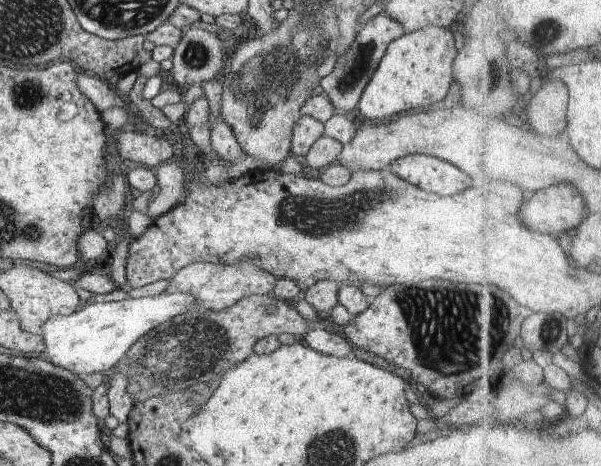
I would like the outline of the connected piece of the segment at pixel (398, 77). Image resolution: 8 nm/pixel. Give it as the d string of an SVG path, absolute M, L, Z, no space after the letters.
M428 26L404 34L386 50L374 77L362 94L359 109L367 122L384 120L400 112L428 108L435 101L450 99L453 93L453 63L459 47L457 28Z

